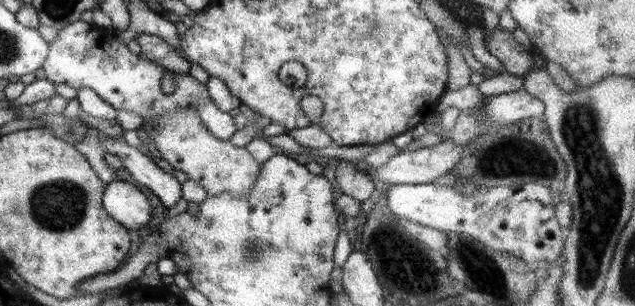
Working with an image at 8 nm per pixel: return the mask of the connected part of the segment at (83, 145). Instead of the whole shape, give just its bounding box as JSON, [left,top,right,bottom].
[73,129,115,184]

